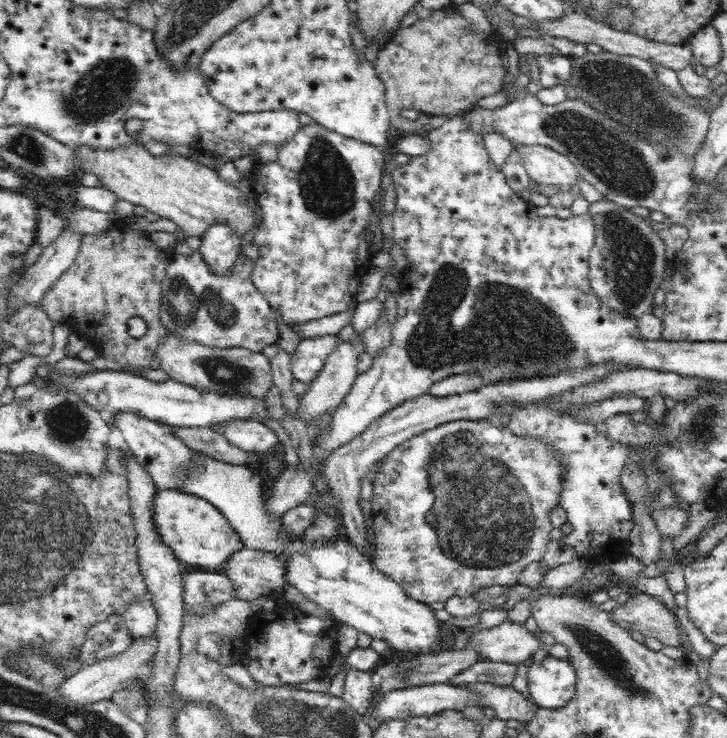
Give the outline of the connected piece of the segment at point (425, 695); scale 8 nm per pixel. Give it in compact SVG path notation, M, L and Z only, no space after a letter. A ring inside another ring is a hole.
M450 683L410 685L385 695L377 704L379 719L433 714L447 709L465 709L468 704L476 705L474 697L454 689Z

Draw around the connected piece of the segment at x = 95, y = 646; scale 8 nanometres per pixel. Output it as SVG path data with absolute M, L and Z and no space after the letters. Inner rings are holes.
M120 614L107 616L106 620L91 627L83 650L83 658L88 665L124 651L132 642L128 636L128 627Z

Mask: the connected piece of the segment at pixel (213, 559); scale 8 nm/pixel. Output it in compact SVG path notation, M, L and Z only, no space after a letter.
M176 488L157 492L155 521L163 541L174 554L183 563L198 566L200 570L223 571L228 561L244 548L242 537L214 503Z

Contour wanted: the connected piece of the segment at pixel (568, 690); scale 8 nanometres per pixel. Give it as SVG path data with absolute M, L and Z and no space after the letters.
M547 656L541 663L533 663L527 670L527 685L530 693L530 701L536 704L537 711L560 712L576 694L575 684L577 678L567 659L557 659Z

